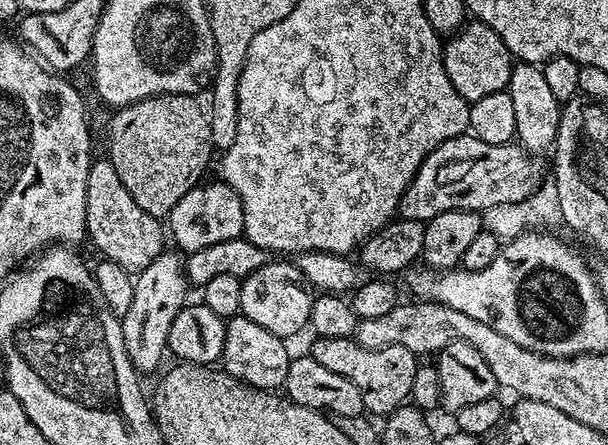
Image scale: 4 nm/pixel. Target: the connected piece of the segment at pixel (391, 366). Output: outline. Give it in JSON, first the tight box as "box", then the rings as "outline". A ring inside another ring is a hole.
{"box":[311,337,419,417],"outline":[[[327,337],[314,338],[311,354],[319,365],[339,373],[339,377],[347,377],[351,385],[361,391],[365,411],[370,416],[387,417],[395,408],[402,406],[409,399],[411,381],[415,378],[415,369],[419,366],[418,356],[403,345],[391,345],[381,349],[367,349],[359,345],[356,338]]]}

